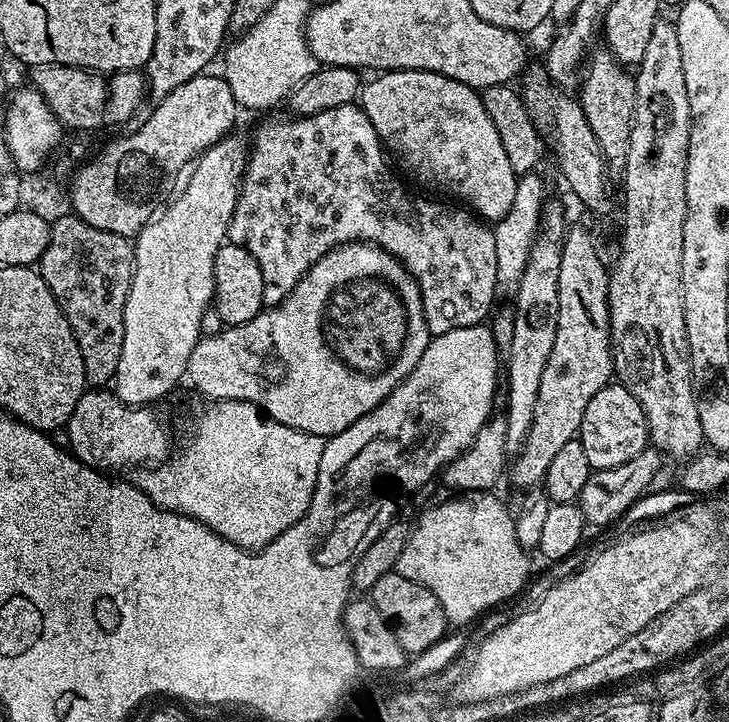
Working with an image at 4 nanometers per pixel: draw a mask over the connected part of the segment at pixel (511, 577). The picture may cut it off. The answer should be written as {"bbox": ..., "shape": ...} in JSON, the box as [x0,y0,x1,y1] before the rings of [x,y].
{"bbox":[395,490,529,625],"shape":[[[492,490],[456,494],[453,500],[444,500],[426,509],[420,521],[411,525],[406,546],[402,546],[402,558],[398,558],[395,571],[402,574],[402,578],[410,578],[410,582],[426,586],[426,590],[438,598],[449,625],[471,625],[489,610],[519,597],[529,583],[529,553],[518,542],[513,513],[504,509],[496,494]]]}

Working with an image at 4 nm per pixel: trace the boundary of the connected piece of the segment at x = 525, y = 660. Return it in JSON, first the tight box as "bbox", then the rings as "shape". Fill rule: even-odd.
{"bbox":[459,524,712,704],"shape":[[[672,524],[672,528],[659,525],[657,529],[644,526],[644,536],[636,536],[636,540],[620,544],[620,548],[612,548],[612,552],[608,552],[608,556],[600,556],[592,568],[568,580],[538,606],[496,629],[494,634],[482,641],[476,650],[473,669],[459,681],[459,699],[473,704],[509,696],[552,682],[554,678],[562,678],[570,674],[570,670],[578,670],[578,666],[590,666],[590,662],[602,658],[602,654],[610,654],[614,646],[622,646],[622,642],[626,642],[630,634],[635,634],[641,624],[654,622],[654,618],[659,617],[656,612],[663,614],[682,602],[682,598],[698,590],[712,571],[712,544],[708,544],[708,532],[704,532],[700,524]]]}

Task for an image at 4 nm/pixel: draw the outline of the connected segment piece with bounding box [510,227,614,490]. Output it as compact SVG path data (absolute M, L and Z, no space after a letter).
M569 227L564 233L562 266L558 270L558 334L554 334L554 350L550 350L546 370L542 370L542 382L538 386L538 402L534 402L534 422L530 422L530 434L526 434L526 442L510 464L510 476L512 472L512 480L520 490L533 488L543 481L546 470L550 470L550 461L558 454L558 450L562 450L566 442L577 439L582 426L582 414L586 414L590 398L594 398L594 394L598 394L598 390L605 388L613 379L612 335L608 317L609 275L609 265L604 265L603 258L596 253L595 238L584 228Z

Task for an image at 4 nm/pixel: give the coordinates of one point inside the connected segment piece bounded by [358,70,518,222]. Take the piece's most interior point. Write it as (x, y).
(438, 127)

